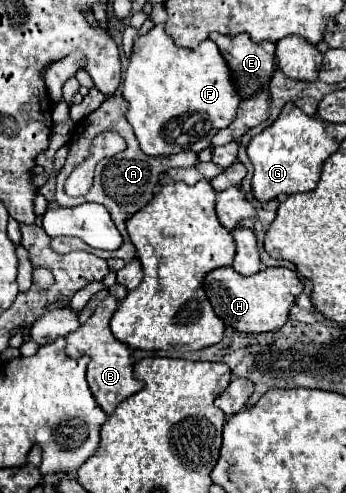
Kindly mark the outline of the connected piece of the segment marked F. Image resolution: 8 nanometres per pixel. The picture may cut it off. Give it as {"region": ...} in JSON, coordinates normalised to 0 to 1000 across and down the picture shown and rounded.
{"region":[[[445,51],[422,71],[387,83],[382,112],[370,116],[370,140],[353,164],[353,197],[370,209],[364,241],[387,258],[405,302],[422,314],[503,314],[520,306],[561,306],[607,298],[613,274],[671,249],[694,197],[665,168],[659,136],[618,83],[595,79],[566,99],[514,95],[497,75],[474,67],[468,51]]]}

